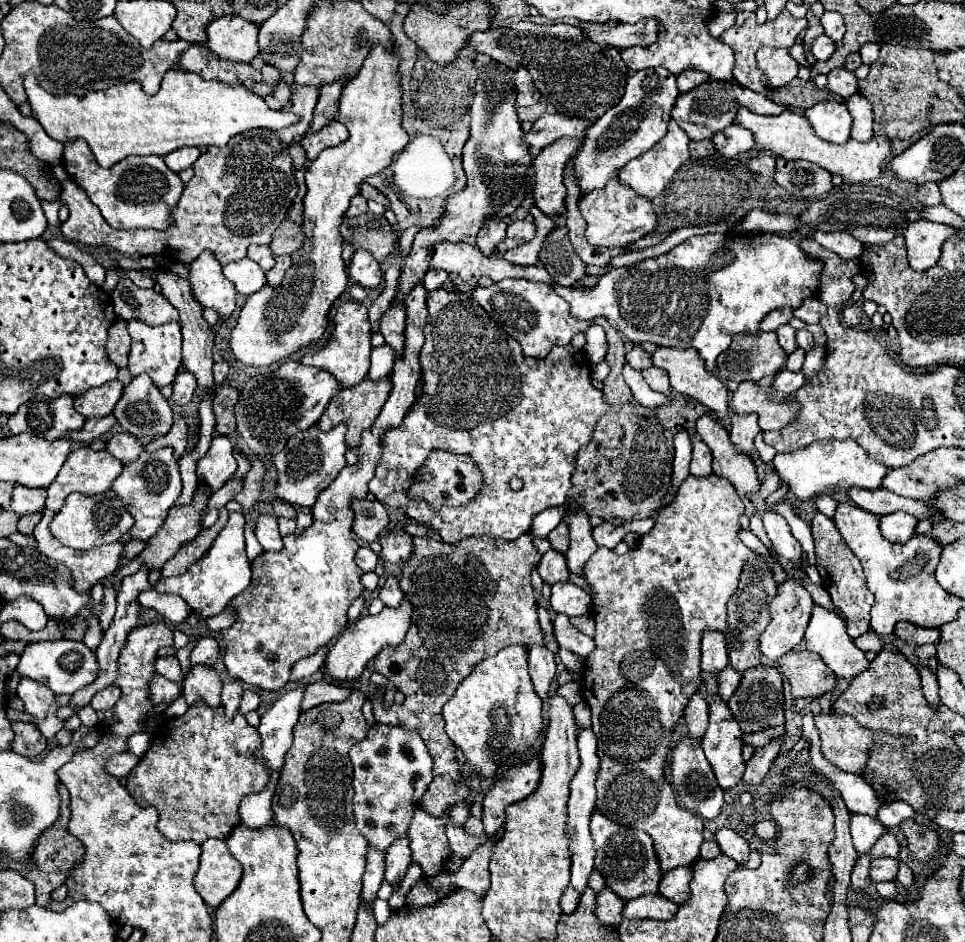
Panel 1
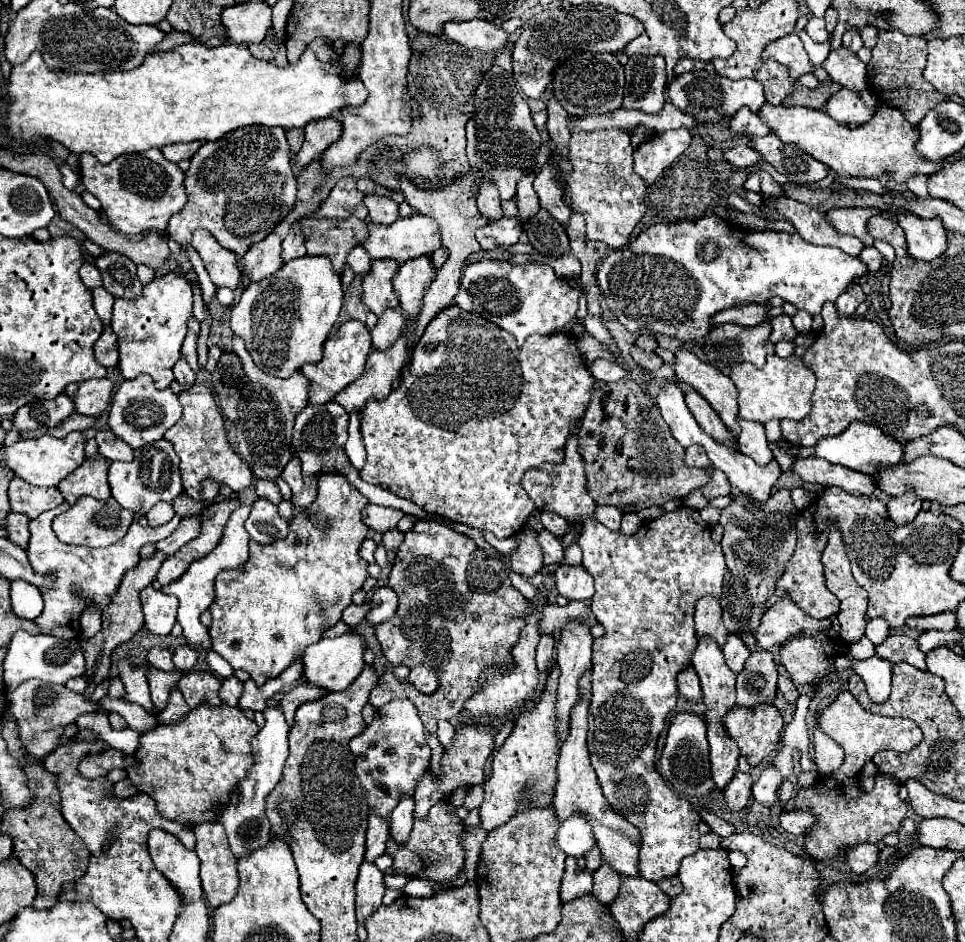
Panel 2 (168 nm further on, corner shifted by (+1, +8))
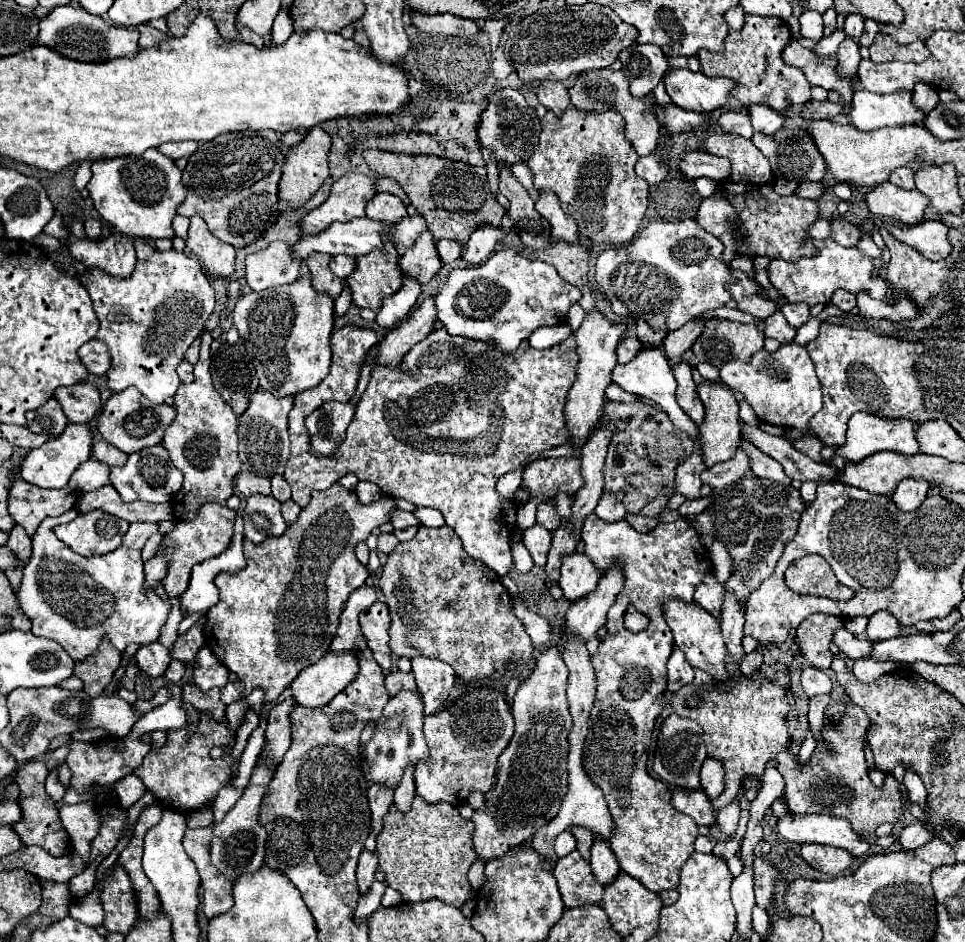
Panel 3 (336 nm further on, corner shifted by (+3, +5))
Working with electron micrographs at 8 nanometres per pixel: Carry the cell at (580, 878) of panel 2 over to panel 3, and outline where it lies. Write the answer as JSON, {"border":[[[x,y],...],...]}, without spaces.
{"border":[[[577,851],[557,861],[555,879],[557,879],[565,907],[601,903],[603,887],[595,881],[589,861],[585,861]]]}

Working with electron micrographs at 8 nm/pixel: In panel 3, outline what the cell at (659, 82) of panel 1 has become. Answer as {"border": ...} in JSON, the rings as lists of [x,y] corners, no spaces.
{"border":[[[633,43],[621,51],[619,61],[623,63],[623,73],[629,81],[629,91],[635,99],[649,97],[663,75],[669,71],[667,57],[657,45],[637,45]]]}

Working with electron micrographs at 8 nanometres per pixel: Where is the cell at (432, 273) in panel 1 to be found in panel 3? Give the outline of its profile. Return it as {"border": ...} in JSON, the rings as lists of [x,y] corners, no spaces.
{"border":[[[441,239],[435,243],[437,245],[437,251],[439,251],[439,257],[443,263],[453,263],[457,257],[461,257],[461,245],[457,241],[447,241],[447,239]]]}

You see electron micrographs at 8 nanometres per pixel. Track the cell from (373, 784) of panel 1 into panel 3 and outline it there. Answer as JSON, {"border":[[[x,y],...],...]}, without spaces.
{"border":[[[401,691],[389,699],[383,709],[383,715],[375,723],[373,737],[361,749],[363,759],[367,763],[365,777],[377,785],[397,787],[407,767],[415,767],[421,761],[427,761],[429,747],[423,737],[423,701],[419,691]]]}

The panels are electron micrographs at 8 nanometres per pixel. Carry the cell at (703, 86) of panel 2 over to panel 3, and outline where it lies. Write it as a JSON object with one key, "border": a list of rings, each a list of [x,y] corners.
{"border":[[[673,69],[665,75],[665,89],[671,101],[687,111],[711,113],[727,103],[737,81],[727,77],[705,77],[689,69]]]}

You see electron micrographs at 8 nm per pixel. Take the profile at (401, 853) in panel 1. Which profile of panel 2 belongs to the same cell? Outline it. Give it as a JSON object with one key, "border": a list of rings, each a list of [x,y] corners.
{"border":[[[411,796],[401,798],[399,804],[391,810],[391,838],[397,838],[397,842],[405,842],[409,838],[413,826],[413,810],[415,800]]]}

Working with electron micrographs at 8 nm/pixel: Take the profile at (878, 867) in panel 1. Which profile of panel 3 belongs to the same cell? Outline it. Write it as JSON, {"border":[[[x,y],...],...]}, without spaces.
{"border":[[[801,845],[801,857],[817,871],[823,871],[827,875],[841,875],[843,871],[847,871],[853,863],[855,857],[839,847],[831,847],[831,845]]]}

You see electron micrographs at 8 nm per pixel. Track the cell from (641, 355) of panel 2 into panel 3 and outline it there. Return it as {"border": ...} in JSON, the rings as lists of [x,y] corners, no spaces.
{"border":[[[631,337],[631,339],[623,339],[623,341],[619,343],[619,347],[617,347],[617,359],[619,359],[619,363],[627,363],[627,361],[631,361],[641,349],[643,349],[643,343],[637,341],[635,337]]]}

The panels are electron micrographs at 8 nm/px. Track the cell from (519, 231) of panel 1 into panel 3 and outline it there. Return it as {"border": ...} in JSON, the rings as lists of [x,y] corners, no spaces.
{"border":[[[481,225],[475,229],[475,233],[471,235],[467,247],[465,247],[465,255],[463,259],[469,263],[483,263],[491,257],[491,253],[495,251],[495,245],[507,235],[509,231],[505,231],[503,227],[493,227],[493,225]]]}

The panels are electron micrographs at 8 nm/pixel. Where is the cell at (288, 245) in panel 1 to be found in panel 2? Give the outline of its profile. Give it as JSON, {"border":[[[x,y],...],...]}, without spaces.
{"border":[[[357,218],[349,220],[303,220],[301,226],[307,234],[307,254],[309,256],[327,256],[333,262],[333,270],[341,274],[347,254],[353,246],[357,246],[365,234],[367,224],[359,222]]]}

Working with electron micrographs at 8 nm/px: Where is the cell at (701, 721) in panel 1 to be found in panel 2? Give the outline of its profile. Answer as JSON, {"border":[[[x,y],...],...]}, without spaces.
{"border":[[[689,664],[687,670],[681,670],[681,674],[677,674],[677,684],[679,684],[679,694],[683,694],[685,698],[691,698],[693,702],[697,698],[701,698],[701,686],[699,686],[699,676],[693,670],[693,666]]]}

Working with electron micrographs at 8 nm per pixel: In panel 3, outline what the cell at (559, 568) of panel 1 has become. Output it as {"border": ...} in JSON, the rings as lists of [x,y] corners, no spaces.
{"border":[[[533,525],[531,529],[523,531],[523,543],[529,549],[535,565],[545,567],[547,551],[551,547],[551,533],[547,529],[543,529],[541,525]]]}

